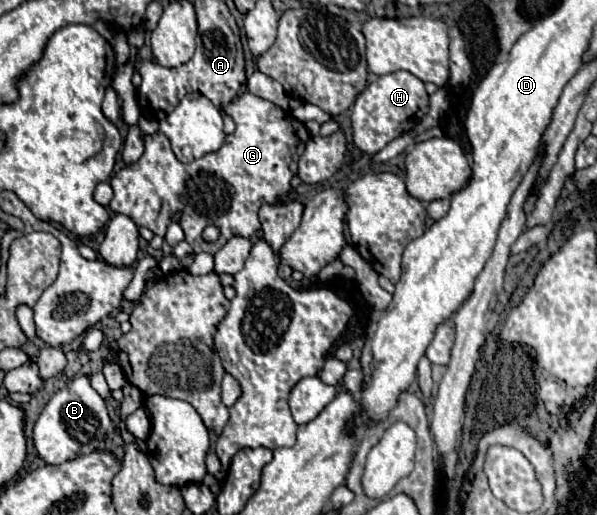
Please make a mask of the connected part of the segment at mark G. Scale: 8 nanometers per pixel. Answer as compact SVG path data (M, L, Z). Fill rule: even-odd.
M253 93L239 95L225 111L237 123L235 133L227 135L219 151L187 165L177 161L163 133L147 135L143 157L135 165L123 167L111 179L115 193L109 205L111 211L129 215L139 227L147 227L159 237L167 231L173 213L181 213L181 229L195 253L207 249L207 253L215 255L233 235L255 237L259 231L257 213L261 205L279 205L291 193L291 179L297 175L297 161L311 133L291 113L285 113ZM209 225L221 231L219 239L213 243L205 243L201 237L203 229Z

